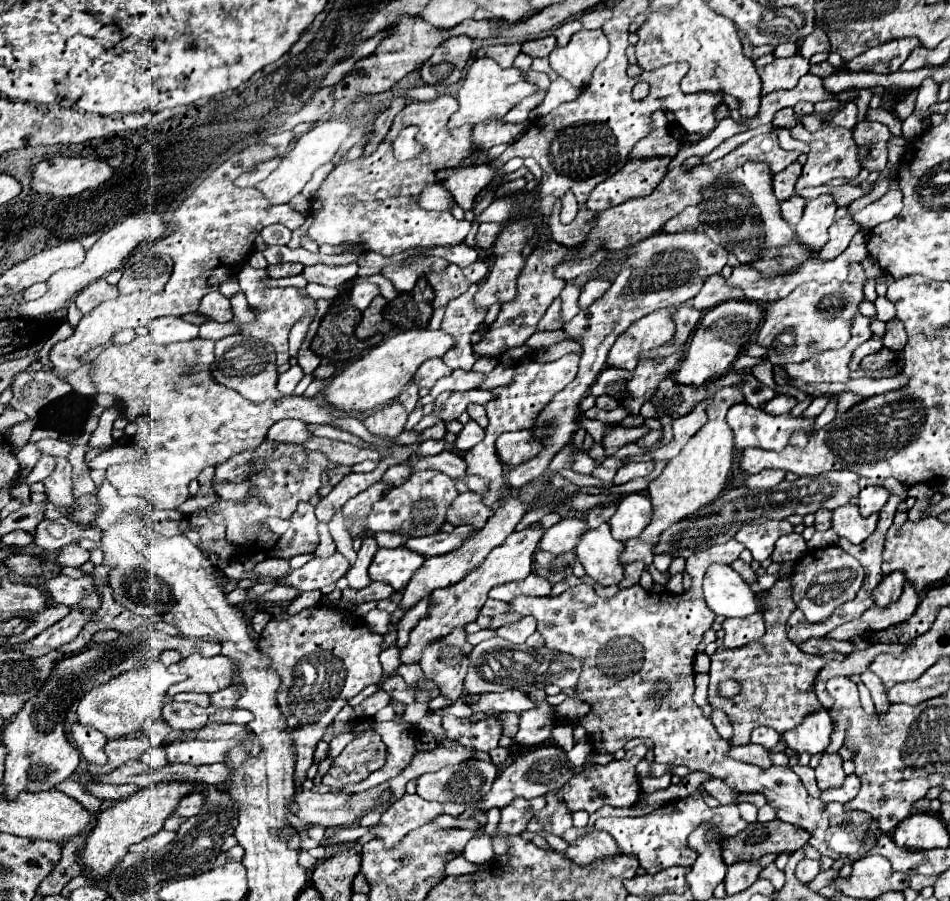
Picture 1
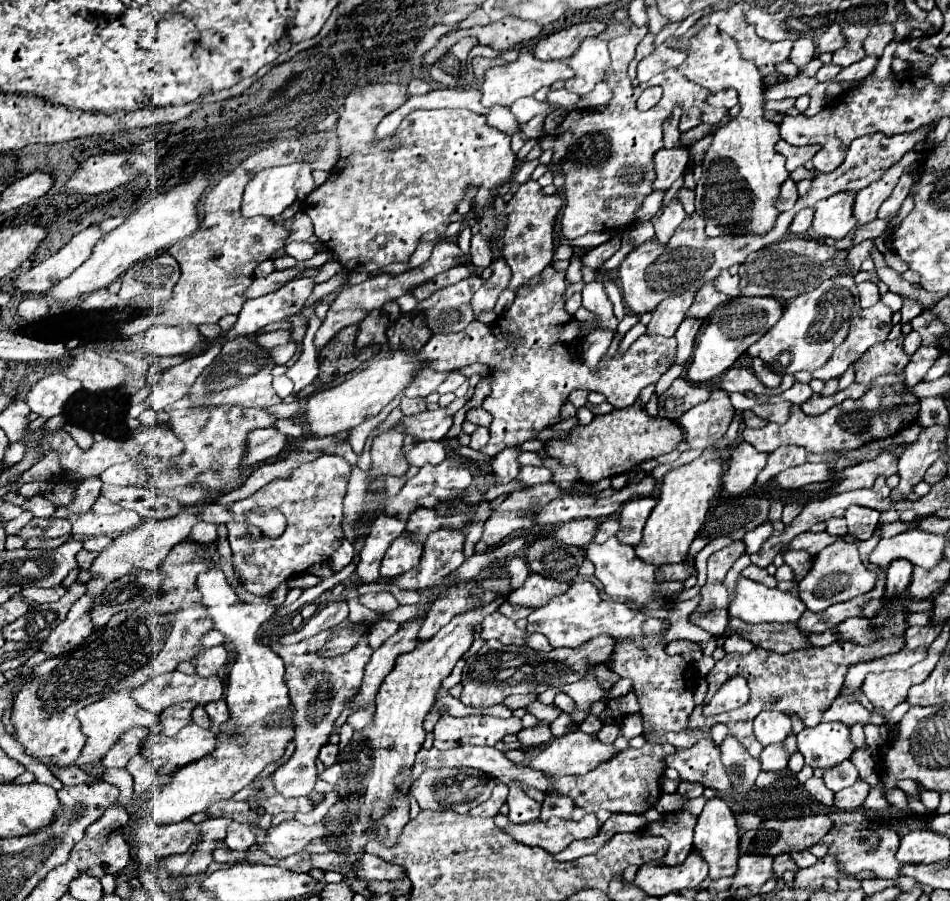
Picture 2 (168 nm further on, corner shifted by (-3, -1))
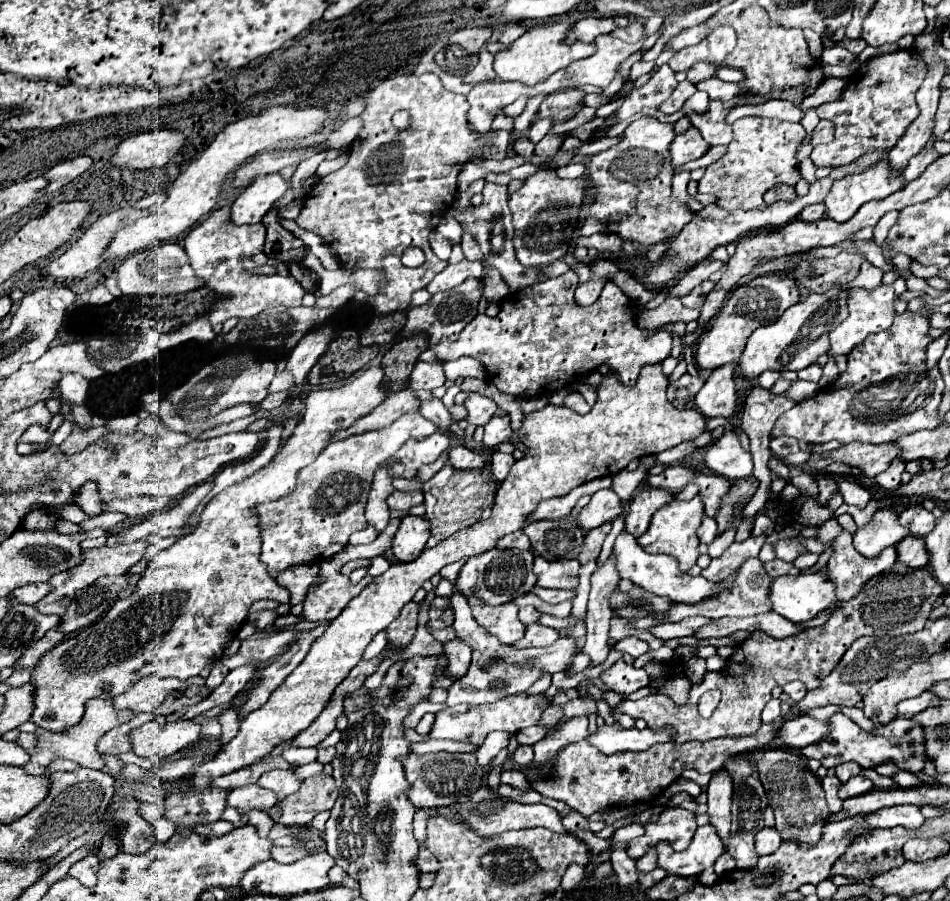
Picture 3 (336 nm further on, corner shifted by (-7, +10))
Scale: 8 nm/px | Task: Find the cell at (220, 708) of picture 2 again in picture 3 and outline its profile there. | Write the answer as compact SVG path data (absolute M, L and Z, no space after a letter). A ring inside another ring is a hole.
M234 708L224 710L224 712L218 716L218 722L220 722L220 726L222 726L222 744L226 744L226 742L230 742L230 740L236 736L236 730L238 730L236 710L234 710Z

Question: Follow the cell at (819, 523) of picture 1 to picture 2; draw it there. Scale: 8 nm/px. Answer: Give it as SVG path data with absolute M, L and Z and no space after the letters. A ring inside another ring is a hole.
M830 519L826 521L826 531L832 533L832 535L848 535L848 527L846 527L846 521L844 519Z

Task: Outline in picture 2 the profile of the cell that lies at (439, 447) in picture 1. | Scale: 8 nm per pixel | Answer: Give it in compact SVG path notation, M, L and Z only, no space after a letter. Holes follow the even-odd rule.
M422 441L422 443L416 443L414 449L406 455L406 459L414 467L422 467L426 463L440 465L446 459L446 443L444 441Z

